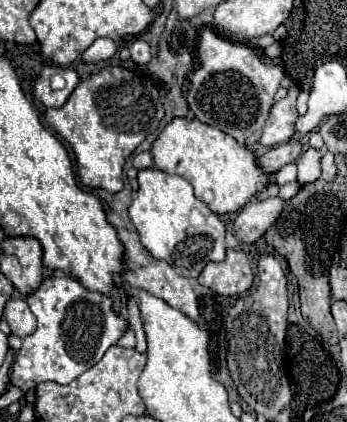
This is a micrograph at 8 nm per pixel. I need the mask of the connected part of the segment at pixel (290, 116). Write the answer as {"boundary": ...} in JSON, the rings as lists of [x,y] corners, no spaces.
{"boundary":[[[293,86],[289,88],[289,96],[275,102],[273,108],[271,108],[271,114],[267,118],[267,124],[265,124],[265,130],[263,130],[263,136],[261,136],[261,144],[271,148],[275,144],[281,144],[281,142],[289,142],[295,134],[295,122],[299,118],[299,112],[296,108],[296,100],[299,94],[299,88]]]}

